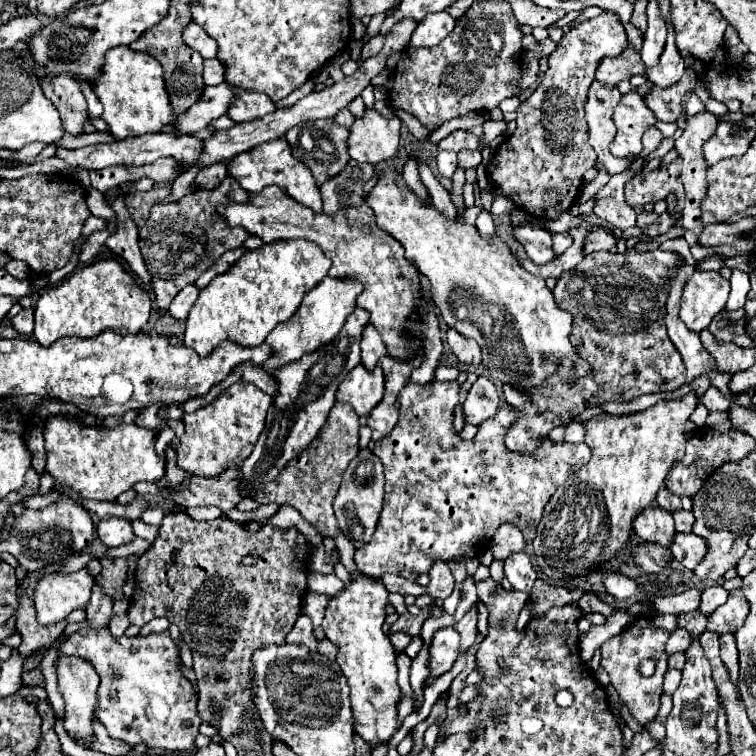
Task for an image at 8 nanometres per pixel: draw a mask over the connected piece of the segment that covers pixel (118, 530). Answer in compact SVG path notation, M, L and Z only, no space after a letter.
M106 517L106 519L98 521L96 535L106 547L118 547L118 545L132 541L134 531L132 531L132 525L126 519Z

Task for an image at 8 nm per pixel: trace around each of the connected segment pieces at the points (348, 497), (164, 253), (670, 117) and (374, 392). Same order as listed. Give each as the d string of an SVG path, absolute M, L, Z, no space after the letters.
M362 449L346 467L340 491L334 499L334 513L338 519L338 527L344 537L354 545L354 549L366 545L372 539L372 533L378 523L378 515L382 511L382 495L384 495L384 467L380 459L368 449Z
M226 177L216 189L194 189L176 203L160 203L150 209L146 225L138 231L138 245L152 279L156 305L160 309L168 309L168 303L172 303L176 291L192 285L198 275L202 275L222 253L242 247L248 233L228 227L214 211L216 203L232 201L248 201L248 191L234 183L232 177Z
M686 68L682 81L672 85L670 89L654 87L652 95L648 95L648 99L646 99L646 105L648 105L648 109L654 111L656 119L668 121L668 123L676 123L678 117L684 113L684 109L682 109L684 93L688 89L694 89L696 85L698 85L698 79L696 79L695 71Z
M358 365L340 383L336 391L336 401L352 405L354 411L362 417L370 415L370 411L380 403L382 395L384 395L382 369L376 367L374 371L364 371L364 365Z

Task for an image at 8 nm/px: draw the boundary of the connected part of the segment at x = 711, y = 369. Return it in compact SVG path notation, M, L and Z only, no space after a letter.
M684 265L680 267L680 275L676 275L676 279L672 279L672 283L668 283L668 303L666 303L666 329L668 335L674 343L674 347L678 349L678 353L684 359L686 365L686 375L692 375L692 381L696 377L700 377L702 373L708 373L712 379L712 385L718 387L726 397L734 399L736 395L728 393L728 379L730 375L724 375L716 369L716 359L704 349L700 337L694 331L688 331L688 327L680 321L678 317L678 309L680 309L680 291L684 287L684 279L688 279L688 275L692 275L694 267Z

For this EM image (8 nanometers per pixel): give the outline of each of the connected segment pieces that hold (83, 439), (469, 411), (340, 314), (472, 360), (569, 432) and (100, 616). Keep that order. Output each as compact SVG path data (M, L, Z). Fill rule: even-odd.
M52 415L44 423L44 447L48 455L44 473L52 475L56 485L70 487L86 499L116 501L116 497L132 489L134 483L158 481L164 475L164 459L156 453L154 443L156 433L134 423L120 423L112 429L104 423L78 427L78 421Z
M478 377L466 397L466 401L462 403L462 411L464 411L464 423L466 425L480 425L486 419L490 419L492 415L496 415L500 407L500 397L498 391L494 387L494 383L488 377Z
M326 277L326 279L322 279L322 283L318 287L310 289L304 295L296 313L286 323L276 325L272 329L272 333L268 335L266 343L274 349L274 355L264 363L264 369L274 371L276 367L294 363L302 355L316 351L324 343L330 343L338 335L342 325L346 323L346 317L350 315L350 311L354 311L356 295L360 295L360 289L362 289L362 283L356 277L344 277L344 279Z
M448 329L448 345L460 363L480 365L480 347L476 347L476 341L464 339L456 329Z
M572 421L566 431L564 431L564 441L568 443L580 443L584 439L584 423L576 423Z
M94 579L92 597L86 607L86 613L88 613L88 621L92 629L108 627L110 617L112 617L112 599L102 591L102 587L98 585L98 579Z

